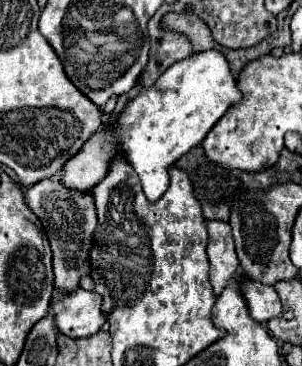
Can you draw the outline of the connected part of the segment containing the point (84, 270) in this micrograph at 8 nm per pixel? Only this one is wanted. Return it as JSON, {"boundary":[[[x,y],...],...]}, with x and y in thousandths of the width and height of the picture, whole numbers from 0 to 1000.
{"boundary":[[[139,489],[86,522],[86,560],[132,598],[166,675],[185,751],[185,790],[199,801],[238,801],[265,790],[265,762],[298,757],[298,686],[311,675],[311,626],[325,615],[311,538],[298,522],[258,522],[219,511],[199,489]]]}

